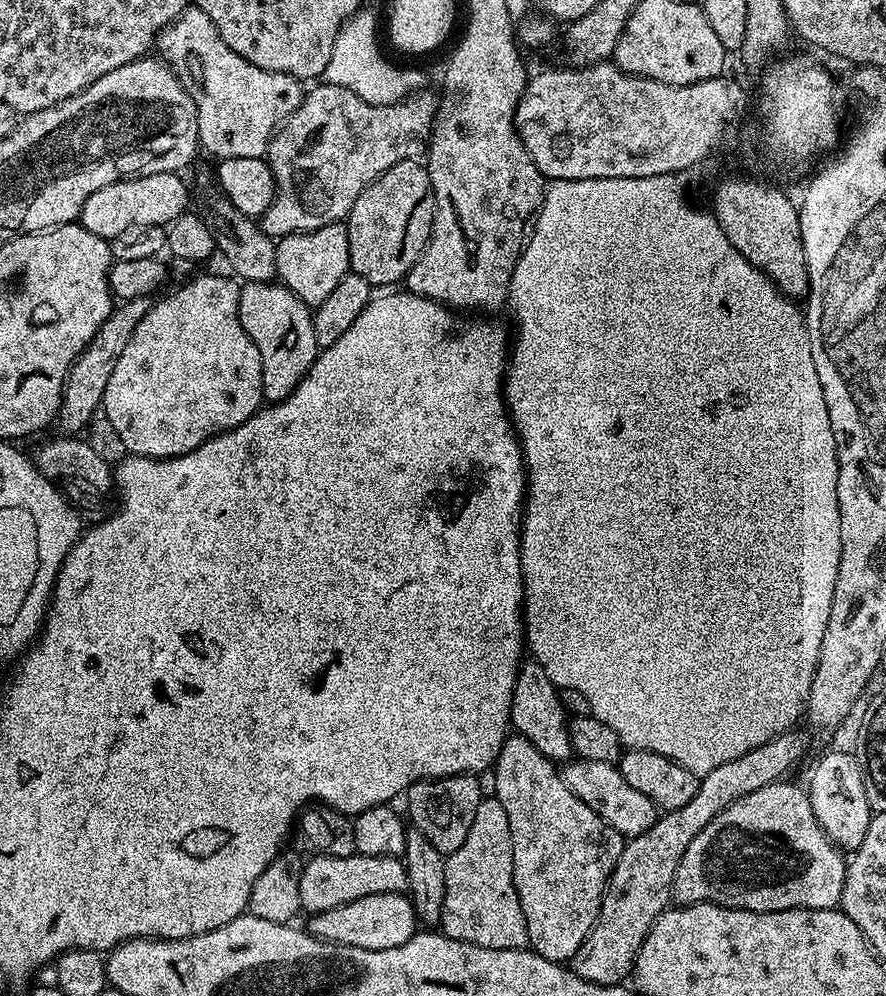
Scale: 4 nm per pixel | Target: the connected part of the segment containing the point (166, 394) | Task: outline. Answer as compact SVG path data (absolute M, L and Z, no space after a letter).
M231 275L200 276L165 300L157 299L138 322L126 350L118 354L110 382L106 382L102 416L116 431L125 453L165 460L193 452L212 436L242 426L265 403L262 358L238 318L241 285Z

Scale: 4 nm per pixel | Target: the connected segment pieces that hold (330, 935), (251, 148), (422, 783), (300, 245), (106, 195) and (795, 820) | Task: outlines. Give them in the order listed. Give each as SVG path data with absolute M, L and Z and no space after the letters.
M399 892L390 894L370 894L366 898L358 898L358 902L346 902L346 906L334 906L334 910L317 912L306 924L307 931L317 936L320 940L345 944L346 946L358 946L362 950L390 950L390 946L402 946L418 931L418 919L415 908L407 895Z
M190 6L173 24L167 24L156 37L155 51L162 57L173 74L182 82L196 107L200 148L220 160L230 158L261 158L268 151L268 141L276 129L300 109L305 89L301 81L292 76L262 70L254 62L246 62L218 34L208 14L198 7Z
M475 775L443 776L441 780L419 780L411 784L406 793L408 799L407 819L411 827L418 829L426 836L435 850L450 854L466 842L466 834L470 834L470 826L474 823L474 814L478 814L478 806L482 799L480 784Z
M344 222L322 226L322 230L279 237L275 246L279 283L309 306L326 302L326 298L330 298L338 282L342 282L350 270L350 238L348 225Z
M163 172L116 180L86 198L86 206L82 206L78 222L90 230L90 234L98 234L98 238L109 242L130 226L166 226L189 207L188 188L184 185L184 178L174 172Z
M777 782L770 786L762 786L762 790L754 790L754 794L746 794L738 798L738 802L731 804L718 818L714 818L686 846L686 854L682 854L682 862L678 862L678 870L674 874L674 886L672 887L672 900L677 905L686 904L717 904L727 908L741 908L751 912L781 912L791 908L835 908L839 905L842 886L846 878L846 856L841 849L832 844L826 838L822 826L818 826L818 818L814 818L814 810L810 806L810 798L803 787L789 782Z

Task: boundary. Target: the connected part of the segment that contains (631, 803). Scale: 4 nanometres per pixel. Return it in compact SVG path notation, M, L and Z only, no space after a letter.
M576 758L563 765L562 775L566 786L570 786L570 790L578 794L578 798L586 802L586 806L590 806L594 814L601 816L611 828L618 830L621 836L625 838L641 836L646 830L650 830L650 826L656 824L658 819L656 804L650 802L646 794L634 790L634 786L626 786L626 778L622 778L617 765Z

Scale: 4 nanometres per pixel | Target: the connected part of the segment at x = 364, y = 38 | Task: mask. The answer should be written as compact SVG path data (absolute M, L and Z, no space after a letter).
M367 6L357 10L340 28L334 42L334 54L330 62L326 62L323 79L334 86L354 90L354 94L358 94L358 98L367 104L396 104L425 87L424 76L418 69L399 68L380 53L380 40L376 37L376 16Z

